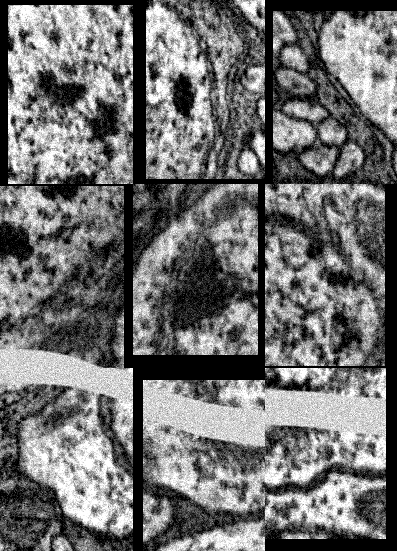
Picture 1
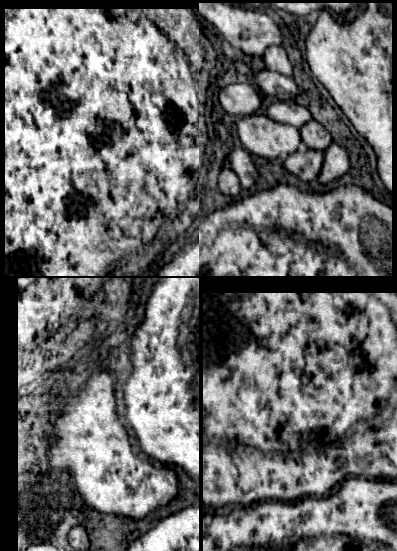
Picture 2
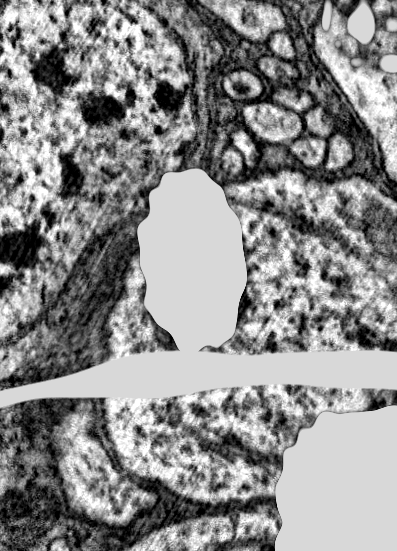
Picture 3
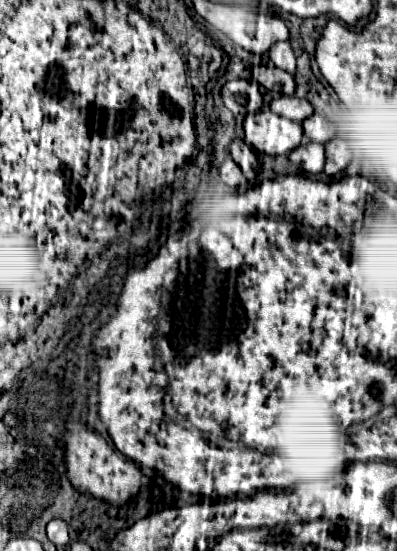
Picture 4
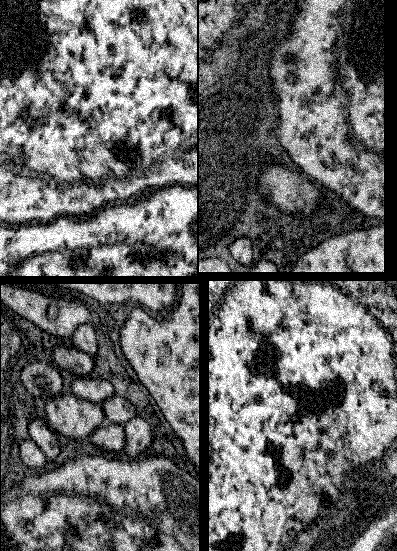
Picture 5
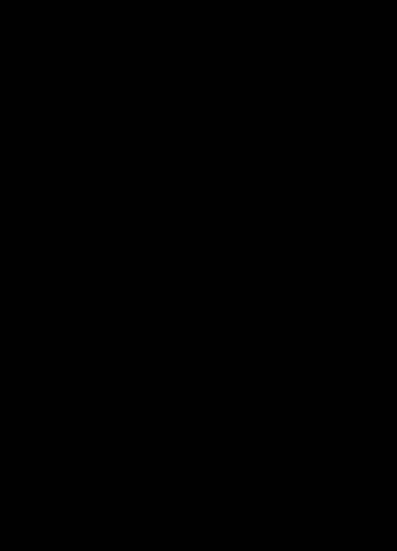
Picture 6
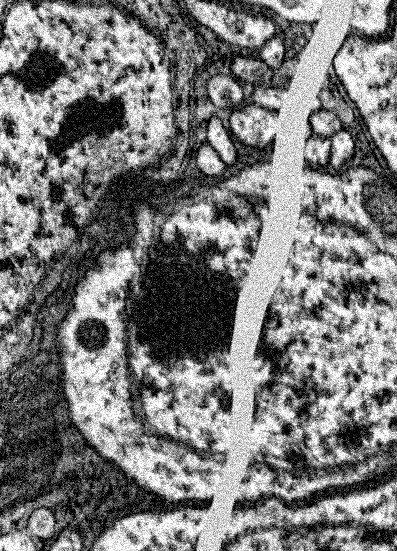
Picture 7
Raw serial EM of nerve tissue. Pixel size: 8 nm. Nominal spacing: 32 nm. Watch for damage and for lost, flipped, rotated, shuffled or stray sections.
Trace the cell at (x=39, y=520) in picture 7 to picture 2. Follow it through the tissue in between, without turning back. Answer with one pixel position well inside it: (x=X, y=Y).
(x=78, y=537)

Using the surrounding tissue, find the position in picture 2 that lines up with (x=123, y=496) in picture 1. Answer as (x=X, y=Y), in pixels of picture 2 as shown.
(x=142, y=481)

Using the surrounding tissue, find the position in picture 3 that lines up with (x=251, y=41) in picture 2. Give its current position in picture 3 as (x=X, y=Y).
(x=256, y=28)

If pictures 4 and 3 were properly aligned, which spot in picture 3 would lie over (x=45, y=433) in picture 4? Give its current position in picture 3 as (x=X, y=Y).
(x=46, y=446)

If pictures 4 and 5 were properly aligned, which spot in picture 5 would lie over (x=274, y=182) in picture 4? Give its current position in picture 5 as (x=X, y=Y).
(x=76, y=466)

